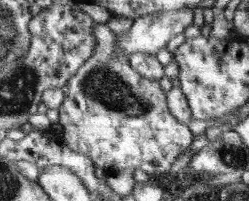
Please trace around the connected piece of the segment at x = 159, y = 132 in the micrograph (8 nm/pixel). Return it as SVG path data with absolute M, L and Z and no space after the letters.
M94 24L95 50L92 57L80 67L80 70L65 86L65 99L59 108L57 123L62 126L62 139L72 150L88 155L97 167L104 170L118 171L121 176L129 171L140 168L147 174L160 173L169 178L175 178L178 156L184 152L196 135L190 132L188 124L180 122L167 101L167 93L162 90L158 80L150 81L130 67L127 54L116 44L118 35L110 31L104 24Z

